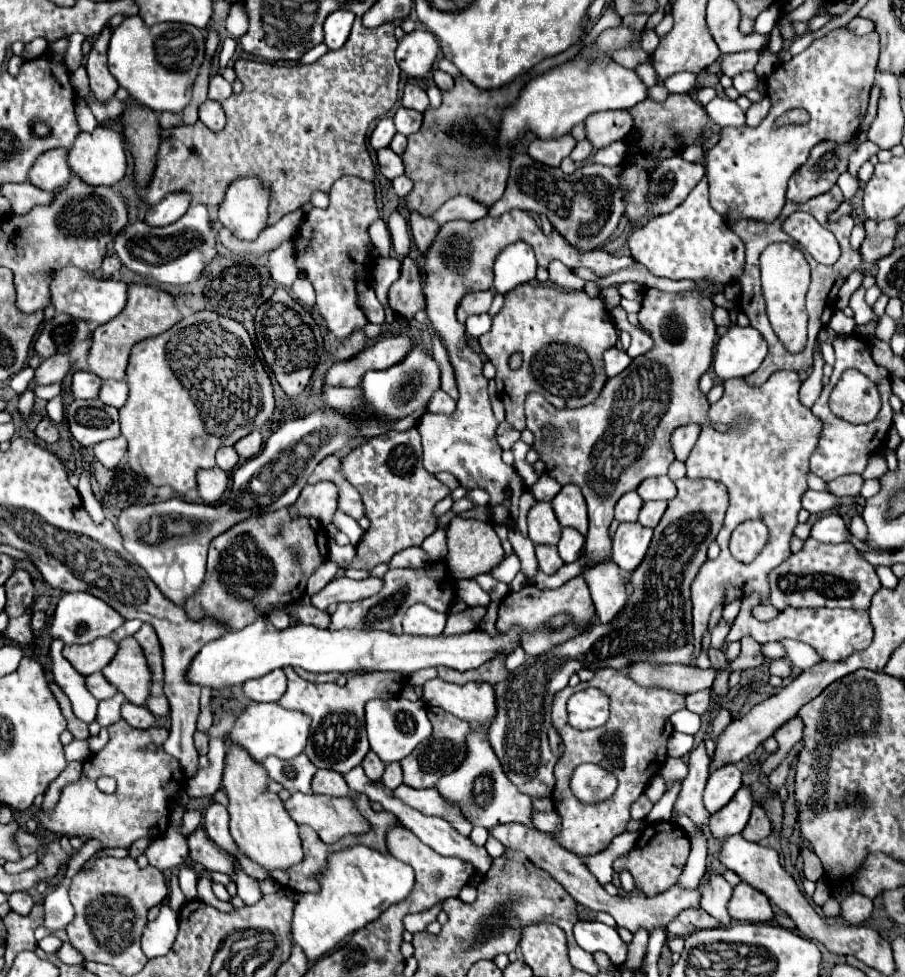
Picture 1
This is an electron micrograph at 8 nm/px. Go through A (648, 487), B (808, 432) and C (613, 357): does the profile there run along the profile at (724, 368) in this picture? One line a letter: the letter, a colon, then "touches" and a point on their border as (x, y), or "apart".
A: apart
B: touches (734, 377)
C: apart

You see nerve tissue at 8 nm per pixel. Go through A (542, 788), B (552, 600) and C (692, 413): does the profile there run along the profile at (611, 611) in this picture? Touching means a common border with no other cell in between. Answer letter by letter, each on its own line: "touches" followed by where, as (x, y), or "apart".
A: touches (619, 613)
B: touches (589, 591)
C: touches (596, 564)

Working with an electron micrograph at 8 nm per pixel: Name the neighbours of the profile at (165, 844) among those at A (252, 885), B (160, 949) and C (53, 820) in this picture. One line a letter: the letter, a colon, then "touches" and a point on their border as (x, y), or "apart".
A: apart
B: apart
C: touches (167, 826)

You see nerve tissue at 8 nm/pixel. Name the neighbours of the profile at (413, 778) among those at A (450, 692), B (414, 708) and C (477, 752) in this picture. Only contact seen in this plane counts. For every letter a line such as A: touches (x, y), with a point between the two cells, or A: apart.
A: touches (450, 713)
B: touches (426, 738)
C: touches (461, 761)

